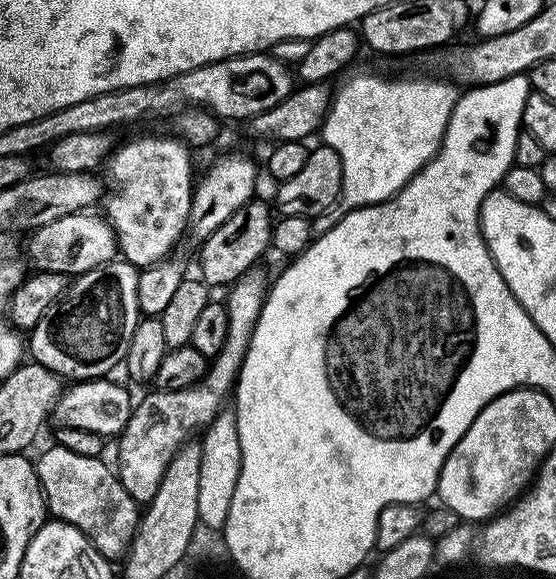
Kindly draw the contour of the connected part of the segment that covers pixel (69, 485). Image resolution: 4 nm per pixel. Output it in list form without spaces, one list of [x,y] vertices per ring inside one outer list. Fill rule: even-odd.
[[[60,446],[52,447],[35,460],[48,515],[83,530],[95,550],[99,550],[99,554],[103,554],[110,562],[120,561],[137,533],[137,501],[127,494],[127,490],[123,490],[123,482],[110,465],[108,468],[104,464],[104,459],[75,454]]]

